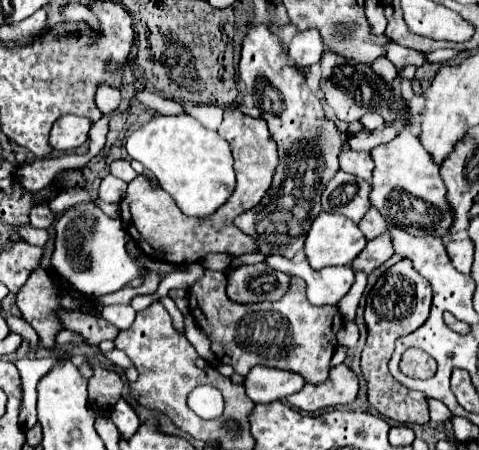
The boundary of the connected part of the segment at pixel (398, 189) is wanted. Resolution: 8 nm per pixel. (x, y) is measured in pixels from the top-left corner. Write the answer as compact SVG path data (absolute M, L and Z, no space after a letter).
M410 126L402 128L392 142L374 148L372 158L376 164L372 176L372 186L376 186L376 206L392 206L392 194L412 194L416 198L424 198L424 202L432 202L432 206L440 206L444 214L452 210L446 200L446 186L440 178L440 166L412 134Z

